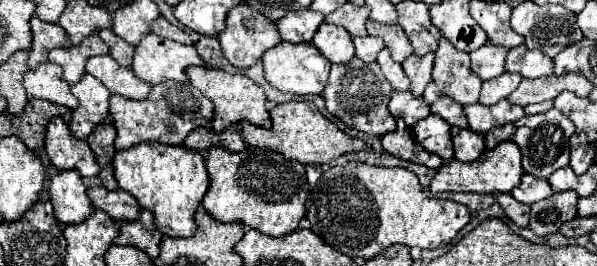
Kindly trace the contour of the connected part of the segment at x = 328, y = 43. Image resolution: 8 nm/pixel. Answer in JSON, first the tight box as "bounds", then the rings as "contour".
{"bounds":[312,22,354,64],"contour":[[[322,22],[312,38],[312,44],[334,64],[346,64],[354,56],[352,36],[342,26]]]}

